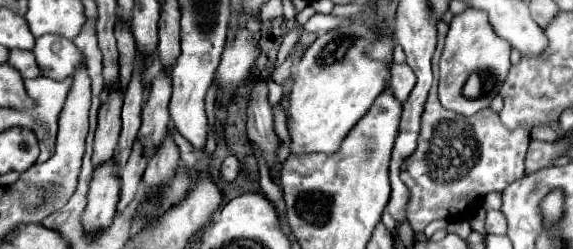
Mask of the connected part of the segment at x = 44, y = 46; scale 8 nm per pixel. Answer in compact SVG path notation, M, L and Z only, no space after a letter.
M53 34L39 36L31 52L35 54L41 74L53 80L65 80L73 76L73 72L83 60L83 54L71 40Z

